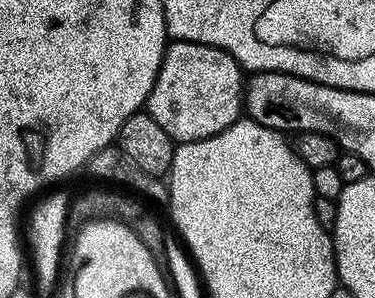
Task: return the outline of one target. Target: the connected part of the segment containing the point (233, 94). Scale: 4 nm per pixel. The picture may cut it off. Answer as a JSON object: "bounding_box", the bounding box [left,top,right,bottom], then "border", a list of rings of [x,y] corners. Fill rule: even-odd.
{"bounding_box":[144,40,243,144],"border":[[[179,40],[170,43],[165,50],[165,57],[161,59],[161,69],[157,75],[155,86],[151,90],[149,99],[145,101],[144,111],[147,113],[149,119],[157,123],[158,128],[166,137],[170,136],[173,142],[177,144],[190,144],[196,140],[208,140],[211,136],[220,136],[236,122],[240,116],[243,116],[243,76],[241,80],[241,72],[243,73],[242,65],[239,63],[236,56],[225,51],[224,48],[211,48],[208,44],[192,44],[186,40]]]}

